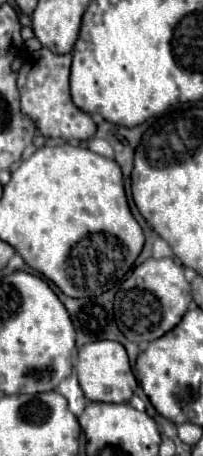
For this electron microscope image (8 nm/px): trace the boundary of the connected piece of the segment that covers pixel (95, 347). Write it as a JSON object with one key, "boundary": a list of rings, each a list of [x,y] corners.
{"boundary":[[[93,341],[79,349],[77,355],[77,379],[79,385],[89,401],[101,401],[101,403],[125,403],[133,397],[133,391],[137,389],[135,375],[129,365],[127,351],[117,341]]]}

